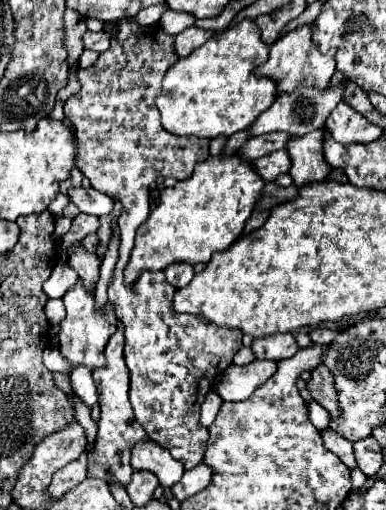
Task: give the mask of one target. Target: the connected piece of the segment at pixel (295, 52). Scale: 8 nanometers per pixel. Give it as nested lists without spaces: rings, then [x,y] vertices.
[[[302,25],[296,31],[284,35],[282,39],[278,39],[270,47],[268,61],[264,65],[260,65],[258,69],[254,69],[254,75],[268,77],[268,79],[276,81],[276,89],[278,89],[276,95],[292,93],[300,85],[324,89],[324,87],[328,87],[330,77],[334,75],[334,53],[326,53],[326,55],[318,53],[318,47],[312,43],[312,27]]]

